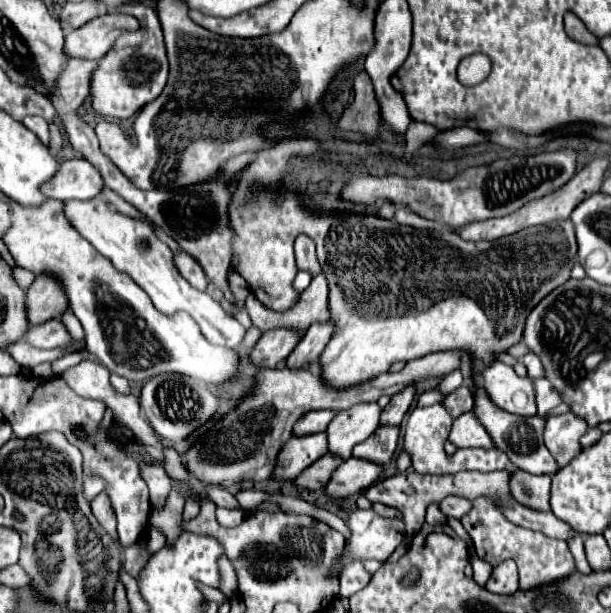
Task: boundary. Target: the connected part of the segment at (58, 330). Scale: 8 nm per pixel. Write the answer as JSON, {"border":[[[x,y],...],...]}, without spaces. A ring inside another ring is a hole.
{"border":[[[58,318],[42,326],[30,328],[26,334],[26,340],[36,348],[66,348],[74,344],[72,336],[68,334],[68,330],[64,328],[64,324]]]}

